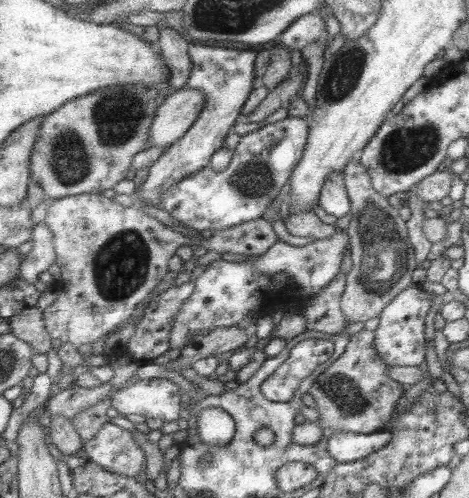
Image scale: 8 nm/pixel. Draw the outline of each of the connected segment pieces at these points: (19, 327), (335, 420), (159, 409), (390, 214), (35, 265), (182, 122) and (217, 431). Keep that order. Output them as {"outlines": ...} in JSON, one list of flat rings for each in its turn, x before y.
{"outlines":[[[38,306,27,308,26,310,12,316,9,319,12,332,21,340,28,342,39,353,48,353,54,349,54,339,46,324,44,311]],[[363,329,350,336,345,352,318,376,309,390,319,414,316,423,324,432,322,447,334,432,372,434,384,430,383,427,396,410,398,400,408,388,388,376,388,366,379,358,375,348,374,331]],[[168,378,144,379,118,389,112,396,112,406,122,416,141,414,147,418,174,422,184,407,181,396,178,384]],[[360,159,350,160,343,174,351,203,352,218,346,232,353,268,345,276,347,286,340,308,348,322,365,323,370,318,378,317,396,295,412,284,413,271,418,264,408,241,407,222,402,220,398,209,390,206,388,199,374,190,372,178]],[[40,223,35,228,33,237,33,251,23,260,23,278,31,284,38,284,42,274,48,272,58,261,58,252,55,246,55,235,52,228,46,223]],[[188,86,169,94,156,109,148,135,149,147,168,148,176,140,180,140,180,137,198,119,205,100,204,92]],[[206,408,198,417,200,438,210,446,226,444,236,432,235,420,221,408]]]}

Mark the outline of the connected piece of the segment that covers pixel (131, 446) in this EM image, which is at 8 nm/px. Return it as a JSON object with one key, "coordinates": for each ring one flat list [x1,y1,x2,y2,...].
{"coordinates":[[110,420,100,427,100,430,92,439,84,443,84,452,92,462,96,462,96,464,110,472,114,472,114,474,137,478,141,470,146,472,146,454,138,444,135,436,129,430,121,428]]}

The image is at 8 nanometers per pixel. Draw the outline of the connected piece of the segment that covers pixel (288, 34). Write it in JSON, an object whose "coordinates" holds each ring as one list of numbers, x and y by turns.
{"coordinates":[[308,14,300,16,286,30,279,34,276,38,278,44,284,44,291,49,302,50,306,46,322,40,326,42,326,47,329,44,328,31,326,31,326,21,320,15]]}

